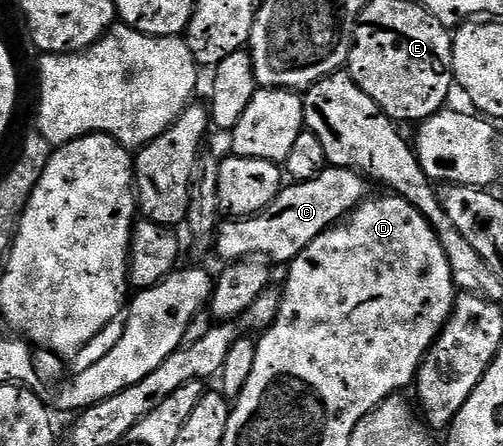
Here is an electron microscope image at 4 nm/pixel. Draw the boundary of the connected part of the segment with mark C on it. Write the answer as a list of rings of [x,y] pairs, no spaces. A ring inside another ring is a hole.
[[[326,166],[310,180],[286,183],[279,195],[257,215],[226,219],[215,233],[217,252],[225,262],[246,258],[292,262],[307,245],[319,238],[319,234],[344,221],[366,199],[365,184],[366,177],[361,173],[332,166]]]

